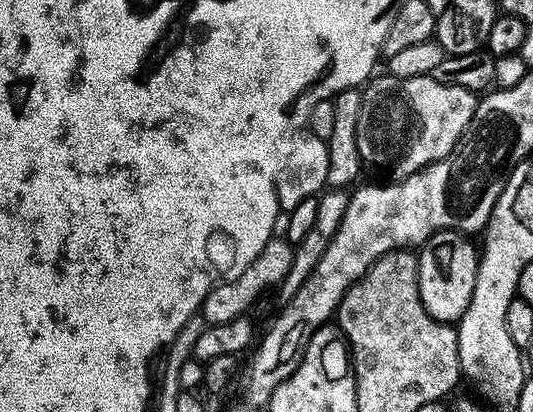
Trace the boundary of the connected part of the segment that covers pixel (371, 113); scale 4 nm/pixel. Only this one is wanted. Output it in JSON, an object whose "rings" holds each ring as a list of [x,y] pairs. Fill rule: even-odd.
{"rings":[[[388,75],[374,76],[364,86],[357,120],[364,172],[378,182],[392,183],[444,162],[471,123],[478,100],[478,94],[463,87],[447,87],[447,83],[439,83],[431,75],[406,81]]]}

